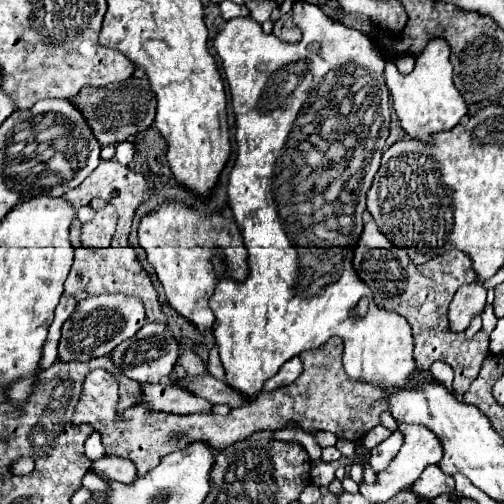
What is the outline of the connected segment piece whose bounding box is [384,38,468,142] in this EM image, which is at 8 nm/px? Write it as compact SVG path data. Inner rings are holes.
M430 40L424 50L416 56L414 70L410 74L402 74L394 62L386 64L386 84L394 98L396 116L410 138L418 138L428 142L430 134L452 130L468 112L466 102L452 82L452 64L450 64L450 44L446 40Z

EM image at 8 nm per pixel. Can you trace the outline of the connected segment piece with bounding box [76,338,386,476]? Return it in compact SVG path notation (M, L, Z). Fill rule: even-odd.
M332 338L318 350L302 352L300 360L304 364L304 372L290 384L282 386L274 392L260 392L256 400L248 406L232 410L228 416L180 416L168 412L156 412L150 404L138 404L128 408L122 414L114 414L115 403L118 402L118 383L113 375L106 370L94 370L86 376L84 392L78 402L78 416L80 422L94 424L96 430L102 432L102 438L120 438L120 456L128 458L136 464L138 476L150 472L162 456L172 454L176 450L186 448L192 442L204 442L214 452L220 452L228 444L240 442L254 434L256 430L276 430L284 428L288 422L300 424L304 430L330 430L338 438L344 440L360 440L368 430L378 424L378 416L386 410L382 400L382 392L372 388L370 384L350 380L342 370L342 340ZM100 408L100 414L98 414Z

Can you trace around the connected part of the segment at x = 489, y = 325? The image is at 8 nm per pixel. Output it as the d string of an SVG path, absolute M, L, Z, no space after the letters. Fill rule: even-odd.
M486 304L484 312L482 312L482 322L484 322L484 326L482 326L484 334L490 336L492 330L494 330L494 326L496 326L496 318L494 318L494 312L492 312L492 306L490 304Z

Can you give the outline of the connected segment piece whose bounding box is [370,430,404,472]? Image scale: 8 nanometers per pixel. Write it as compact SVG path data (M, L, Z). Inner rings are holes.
M394 430L384 442L380 442L376 448L372 448L372 458L370 464L374 468L374 472L380 472L388 466L388 462L396 456L396 452L400 450L400 444L404 442L404 436L400 436L400 430Z

